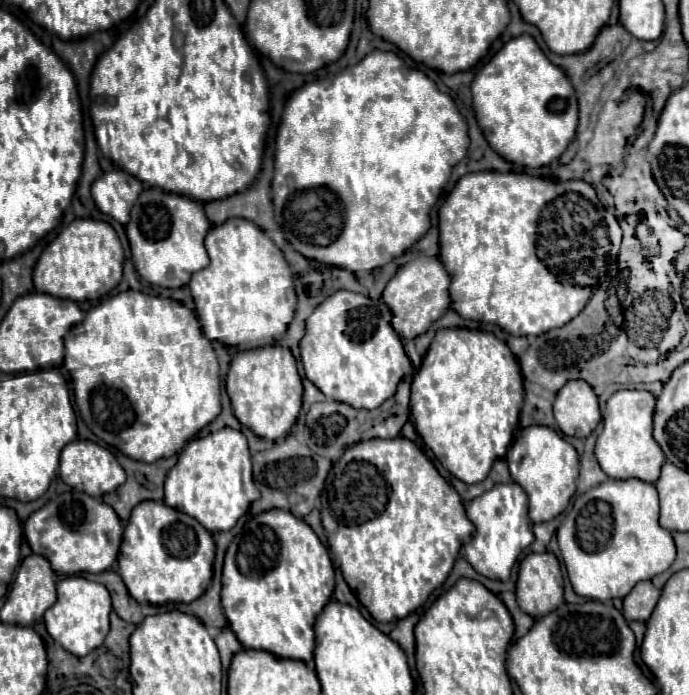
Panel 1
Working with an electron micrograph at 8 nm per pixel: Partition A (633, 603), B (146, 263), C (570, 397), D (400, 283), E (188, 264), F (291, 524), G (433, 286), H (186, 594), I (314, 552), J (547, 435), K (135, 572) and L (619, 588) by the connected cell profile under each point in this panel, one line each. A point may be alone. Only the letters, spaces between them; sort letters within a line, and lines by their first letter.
A
B E
C
D G
F I
H K
J
L

